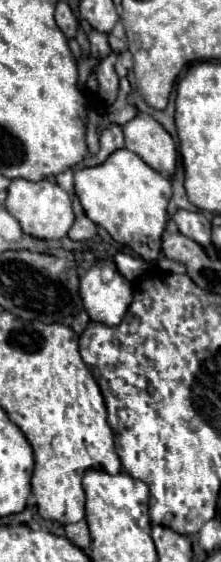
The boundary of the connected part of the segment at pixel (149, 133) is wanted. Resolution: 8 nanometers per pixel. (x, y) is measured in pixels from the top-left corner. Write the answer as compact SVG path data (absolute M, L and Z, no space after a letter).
M141 112L139 116L135 116L131 122L127 122L123 126L123 134L125 134L125 148L127 150L141 156L153 170L167 172L169 176L175 174L175 170L177 170L177 148L175 148L171 134L157 120L153 120L149 114Z

